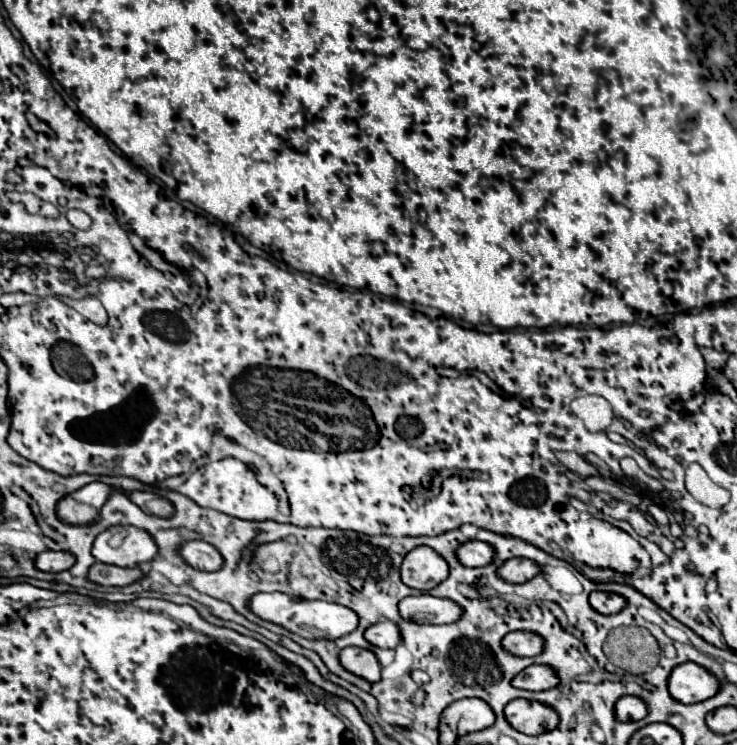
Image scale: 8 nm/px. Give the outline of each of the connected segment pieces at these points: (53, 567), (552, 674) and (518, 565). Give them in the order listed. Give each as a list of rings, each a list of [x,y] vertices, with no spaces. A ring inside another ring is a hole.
[[[45,550],[35,558],[35,566],[45,572],[61,572],[69,570],[75,564],[75,556],[65,550]]]
[[[533,664],[513,678],[513,686],[523,690],[551,690],[559,686],[559,682],[557,672],[545,664]]]
[[[511,558],[499,568],[499,576],[503,580],[515,582],[515,584],[527,582],[527,580],[535,578],[539,572],[541,572],[541,566],[535,564],[533,560],[527,560],[527,558]]]

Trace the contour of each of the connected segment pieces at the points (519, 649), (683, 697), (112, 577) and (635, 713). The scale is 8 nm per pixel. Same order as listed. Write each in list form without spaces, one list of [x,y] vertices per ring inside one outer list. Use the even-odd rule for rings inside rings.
[[[509,632],[503,638],[503,646],[515,656],[537,656],[543,652],[545,640],[535,632]]]
[[[685,662],[675,666],[669,678],[669,692],[675,700],[683,704],[695,704],[703,702],[707,698],[713,698],[721,688],[721,682],[711,674],[707,668]]]
[[[97,562],[89,570],[89,580],[99,582],[103,586],[127,586],[127,584],[133,584],[141,578],[145,578],[145,572],[139,570],[137,566],[135,568],[121,568],[115,564]]]
[[[623,696],[615,704],[615,716],[623,722],[629,720],[641,720],[647,716],[647,704],[639,696]]]

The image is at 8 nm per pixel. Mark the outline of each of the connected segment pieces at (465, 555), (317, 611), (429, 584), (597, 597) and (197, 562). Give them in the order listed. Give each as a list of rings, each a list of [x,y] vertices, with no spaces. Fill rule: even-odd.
[[[475,540],[475,542],[467,542],[467,544],[459,546],[457,556],[465,566],[471,566],[471,568],[473,566],[487,566],[495,558],[495,548],[487,542]]]
[[[271,592],[271,594],[255,594],[251,598],[251,610],[261,616],[263,620],[275,622],[303,638],[315,640],[315,638],[327,638],[327,640],[335,640],[341,638],[345,634],[351,634],[357,626],[359,626],[359,616],[343,606],[343,604],[335,604],[335,602],[325,602],[325,600],[299,600],[293,598],[289,594],[283,592]]]
[[[417,546],[401,564],[401,580],[417,590],[431,590],[449,574],[449,566],[441,554],[429,546]]]
[[[591,592],[589,602],[601,614],[617,614],[627,606],[627,600],[621,594],[613,592]]]
[[[193,540],[193,542],[185,542],[181,546],[181,556],[183,560],[197,568],[197,570],[221,570],[223,568],[223,556],[219,554],[219,550],[203,540]]]

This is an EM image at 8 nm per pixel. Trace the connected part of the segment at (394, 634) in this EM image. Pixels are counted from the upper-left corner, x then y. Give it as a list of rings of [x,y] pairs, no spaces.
[[[385,620],[385,622],[379,622],[379,624],[373,624],[365,638],[373,644],[373,646],[379,646],[379,648],[397,648],[401,642],[403,642],[403,636],[401,636],[401,630],[395,622],[391,620]]]

